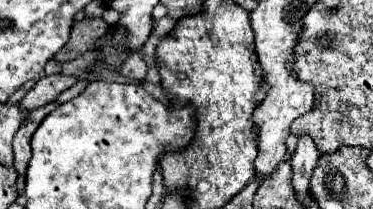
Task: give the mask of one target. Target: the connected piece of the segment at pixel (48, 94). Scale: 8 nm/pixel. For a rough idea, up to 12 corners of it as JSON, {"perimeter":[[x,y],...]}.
{"perimeter":[[47,75],[26,93],[19,107],[43,107],[69,89],[79,77]]}

